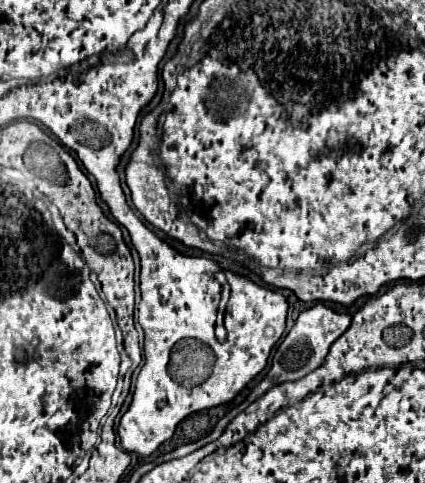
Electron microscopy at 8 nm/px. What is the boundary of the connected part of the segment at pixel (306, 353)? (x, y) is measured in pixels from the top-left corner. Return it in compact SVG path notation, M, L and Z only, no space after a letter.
M317 302L315 306L301 312L295 326L289 330L289 334L283 338L283 342L275 348L269 372L253 386L253 390L249 392L249 396L245 398L245 402L241 406L251 404L255 398L265 394L271 388L271 384L299 380L299 378L307 376L309 372L313 372L315 368L319 368L323 364L327 352L329 352L329 346L349 328L349 324L351 324L351 314L337 312L335 308L331 308L331 306L323 304L323 302Z

